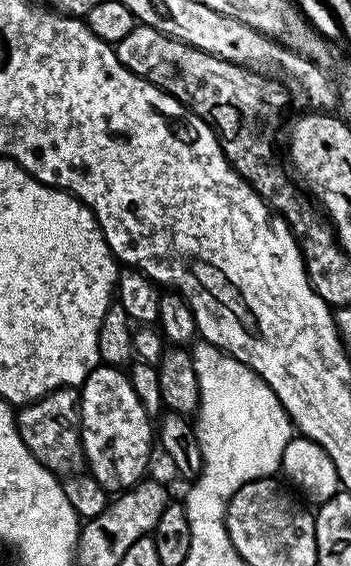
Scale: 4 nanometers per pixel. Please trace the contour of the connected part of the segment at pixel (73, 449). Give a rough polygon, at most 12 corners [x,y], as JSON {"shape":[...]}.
{"shape":[[79,389],[16,410],[32,455],[53,474],[85,465]]}

